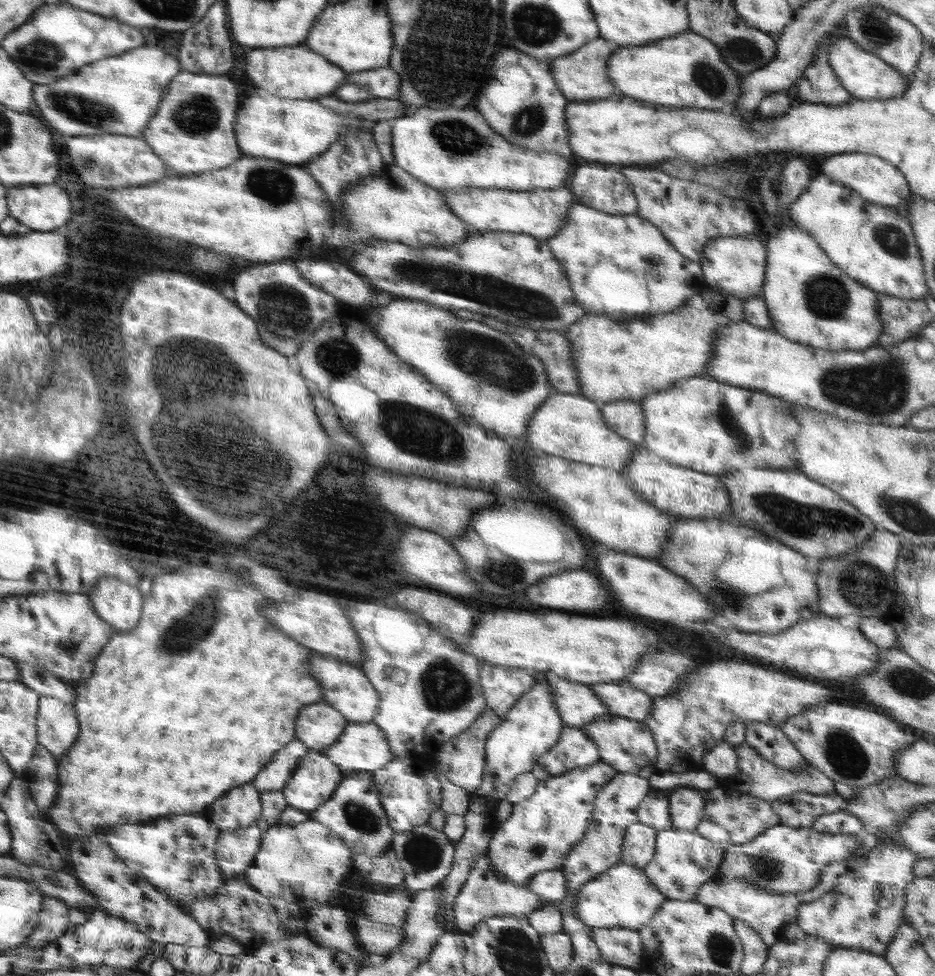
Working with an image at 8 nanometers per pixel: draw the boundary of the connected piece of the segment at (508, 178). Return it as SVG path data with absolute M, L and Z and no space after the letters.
M448 107L443 109L419 108L406 116L400 116L387 124L391 134L392 151L396 166L440 190L462 190L462 188L496 188L512 191L531 191L536 188L557 189L564 187L565 176L570 176L572 162L553 152L528 151L508 142L492 127L478 109Z

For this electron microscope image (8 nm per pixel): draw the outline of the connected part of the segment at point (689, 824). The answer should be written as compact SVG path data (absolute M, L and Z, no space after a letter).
M680 788L669 797L669 812L674 829L695 831L705 808L699 790Z

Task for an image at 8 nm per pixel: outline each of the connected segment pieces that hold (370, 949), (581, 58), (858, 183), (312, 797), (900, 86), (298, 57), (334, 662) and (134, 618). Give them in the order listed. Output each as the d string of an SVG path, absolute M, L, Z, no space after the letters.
M353 913L352 926L356 929L360 947L367 954L388 955L392 948L404 942L403 926L375 924L360 914Z
M598 37L580 46L570 54L556 57L550 61L550 71L560 93L569 101L588 101L607 99L610 96L621 95L608 77L608 58L619 45L605 38Z
M862 152L834 154L824 161L822 168L817 170L824 172L833 181L848 185L862 198L885 207L896 206L909 199L912 194L902 171L895 164L876 155Z
M309 749L281 791L289 807L300 811L317 810L343 780L341 769L322 751Z
M848 37L835 38L827 51L830 67L841 81L842 87L857 98L870 100L896 98L896 96L906 93L911 86L911 81L906 79L904 73L875 54L866 52Z
M306 44L252 50L244 60L244 64L246 64L248 78L258 88L280 98L315 100L320 96L332 95L347 84L348 73L344 69L330 63L328 59L312 51Z
M313 651L308 669L320 681L320 687L324 691L323 701L336 708L349 722L370 722L376 716L376 708L380 706L380 695L358 666Z
M108 577L100 579L88 596L99 616L117 632L131 631L140 622L143 594L136 585Z

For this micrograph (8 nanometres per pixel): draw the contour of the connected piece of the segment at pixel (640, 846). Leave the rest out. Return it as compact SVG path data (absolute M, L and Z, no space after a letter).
M640 822L627 827L620 862L642 868L652 860L656 851L657 831Z

